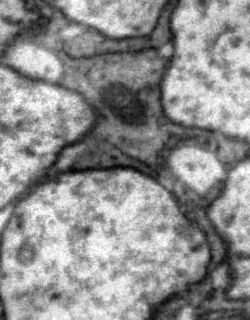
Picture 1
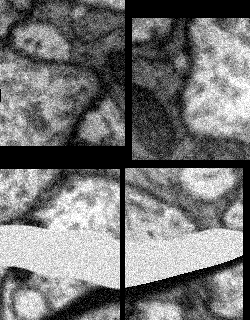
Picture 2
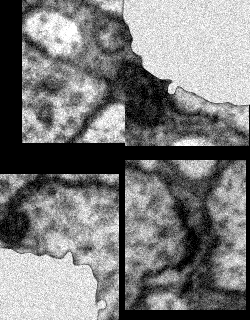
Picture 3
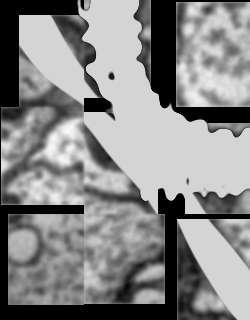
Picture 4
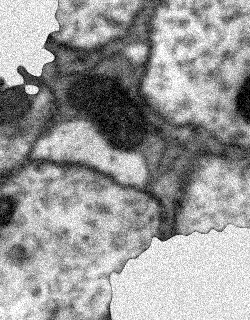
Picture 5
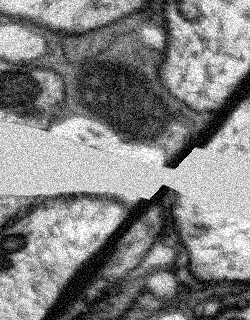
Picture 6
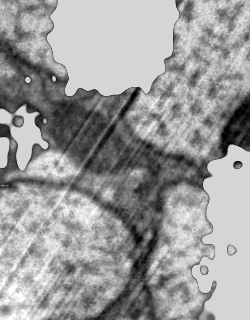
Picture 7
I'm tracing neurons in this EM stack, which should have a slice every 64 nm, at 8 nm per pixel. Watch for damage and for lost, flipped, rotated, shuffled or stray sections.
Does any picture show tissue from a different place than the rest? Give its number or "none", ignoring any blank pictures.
none

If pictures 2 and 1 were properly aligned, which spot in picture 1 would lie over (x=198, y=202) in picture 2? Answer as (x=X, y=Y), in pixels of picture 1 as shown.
(x=182, y=189)

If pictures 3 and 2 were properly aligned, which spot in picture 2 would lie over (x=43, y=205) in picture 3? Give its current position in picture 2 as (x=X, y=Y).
(x=59, y=204)

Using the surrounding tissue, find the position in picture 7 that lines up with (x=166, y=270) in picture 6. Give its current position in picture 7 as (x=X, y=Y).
(x=133, y=319)

